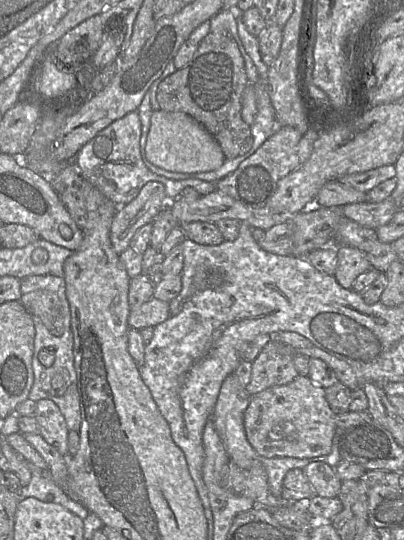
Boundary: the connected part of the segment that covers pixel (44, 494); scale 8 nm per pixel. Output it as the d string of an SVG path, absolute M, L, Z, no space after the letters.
M49 471L44 474L32 474L30 482L23 486L21 498L34 497L43 502L54 502L62 505L75 515L85 520L89 511L78 501L71 499L64 490L50 477Z

